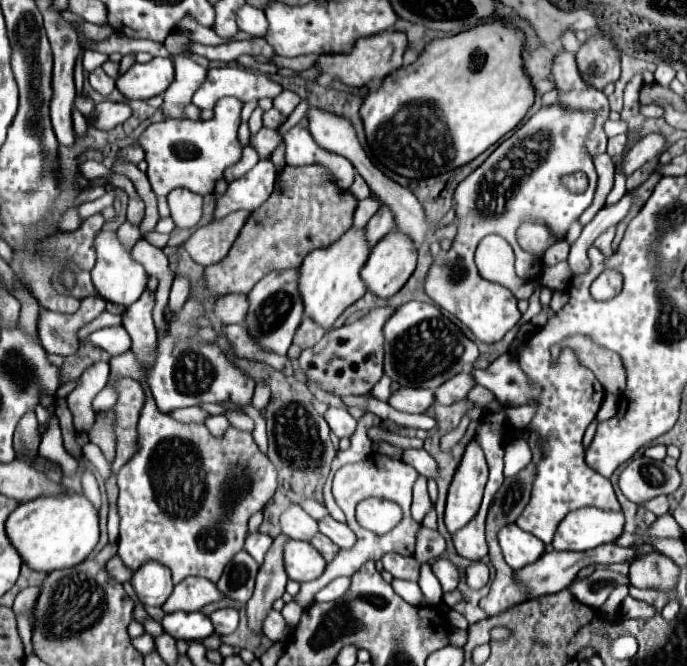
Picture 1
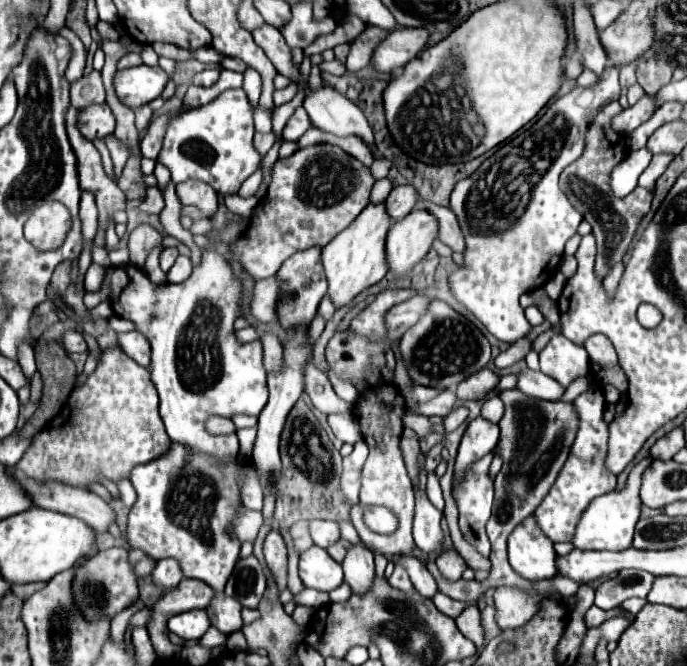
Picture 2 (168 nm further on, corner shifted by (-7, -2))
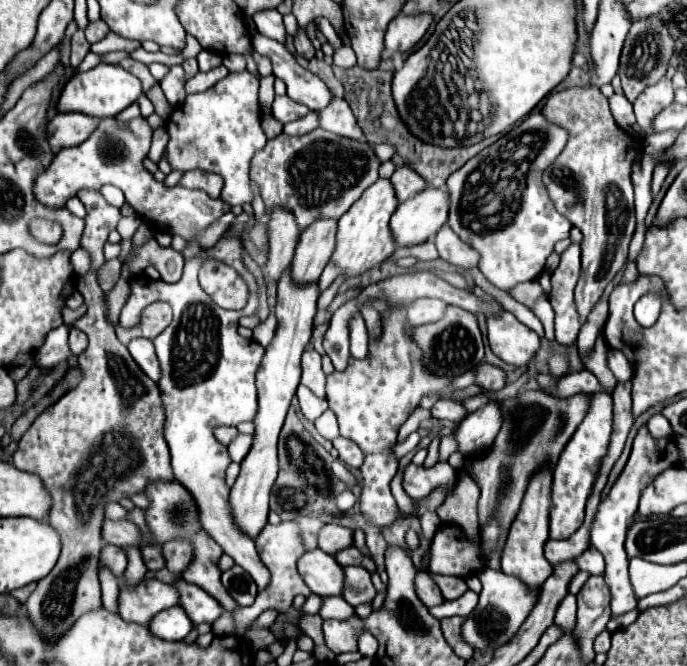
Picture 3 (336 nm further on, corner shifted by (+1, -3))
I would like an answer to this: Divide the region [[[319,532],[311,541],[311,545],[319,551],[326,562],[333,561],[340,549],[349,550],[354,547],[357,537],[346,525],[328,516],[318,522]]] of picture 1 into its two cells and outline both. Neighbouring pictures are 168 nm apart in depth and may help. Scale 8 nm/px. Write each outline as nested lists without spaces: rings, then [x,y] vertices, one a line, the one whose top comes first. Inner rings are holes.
[[[331,516],[319,520],[318,527],[319,532],[329,537],[330,541],[333,541],[340,549],[349,550],[354,547],[357,541],[355,533],[346,525],[346,522],[337,522]]]
[[[317,532],[317,536],[311,541],[311,545],[319,551],[319,554],[322,555],[326,562],[333,561],[333,558],[336,557],[337,552],[340,550],[333,541],[330,541],[329,537],[321,532]]]

